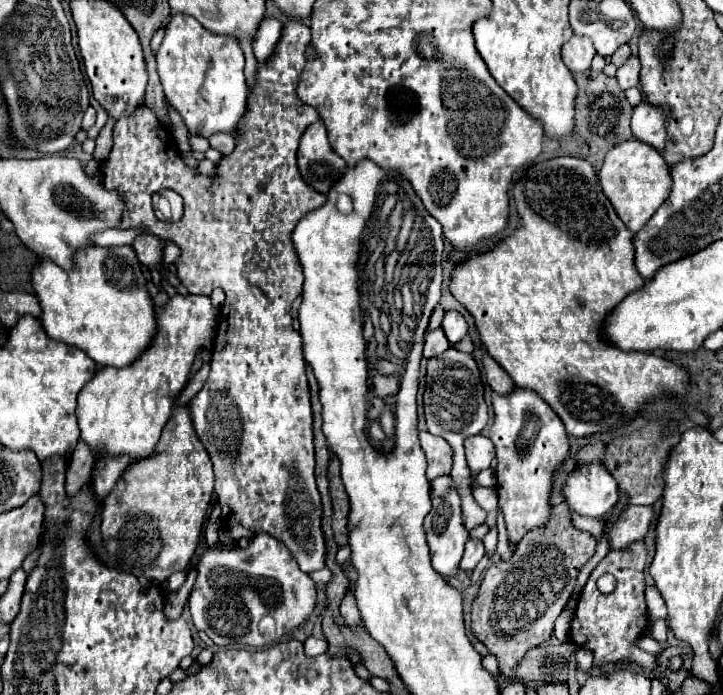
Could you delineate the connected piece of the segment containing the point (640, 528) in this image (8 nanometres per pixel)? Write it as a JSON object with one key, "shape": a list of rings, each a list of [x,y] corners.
{"shape":[[[629,506],[615,524],[609,522],[609,516],[605,520],[605,532],[611,538],[611,548],[621,550],[647,536],[653,520],[653,506]]]}

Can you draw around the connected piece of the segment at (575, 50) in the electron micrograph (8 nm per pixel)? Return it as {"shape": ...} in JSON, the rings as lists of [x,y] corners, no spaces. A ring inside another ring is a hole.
{"shape":[[[575,34],[565,46],[563,46],[563,62],[571,72],[583,72],[591,68],[591,60],[595,56],[595,46],[589,40],[589,36]]]}

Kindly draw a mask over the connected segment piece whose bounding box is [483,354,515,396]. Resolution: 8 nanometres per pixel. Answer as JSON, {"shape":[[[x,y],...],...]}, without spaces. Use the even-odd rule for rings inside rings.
{"shape":[[[489,354],[483,356],[483,366],[485,366],[485,372],[487,372],[487,382],[489,382],[489,386],[491,386],[497,394],[505,396],[505,394],[509,394],[509,392],[515,390],[515,384],[513,384],[513,380],[509,378],[509,374],[507,374]]]}

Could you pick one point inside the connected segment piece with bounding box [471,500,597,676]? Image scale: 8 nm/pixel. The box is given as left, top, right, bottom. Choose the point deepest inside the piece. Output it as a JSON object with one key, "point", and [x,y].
{"point":[515,610]}

